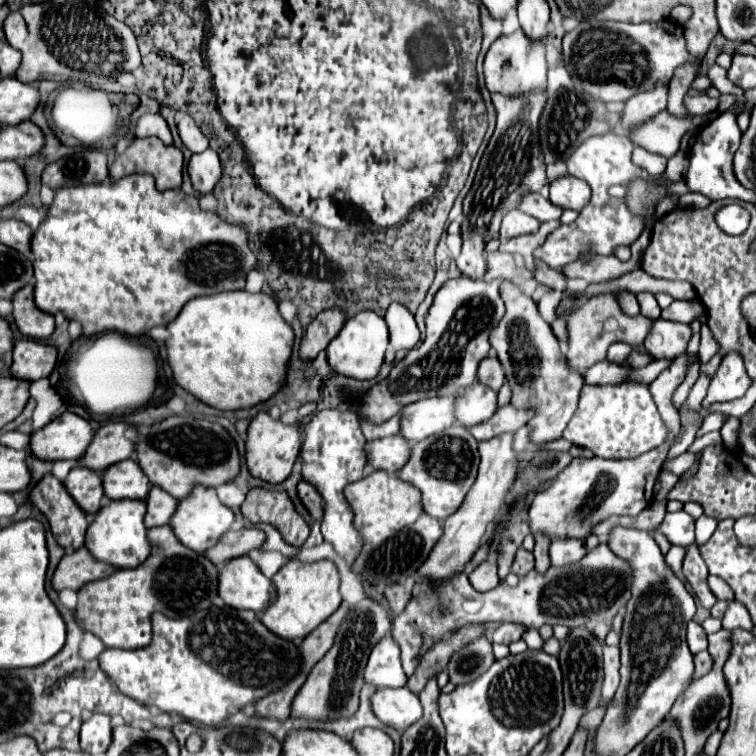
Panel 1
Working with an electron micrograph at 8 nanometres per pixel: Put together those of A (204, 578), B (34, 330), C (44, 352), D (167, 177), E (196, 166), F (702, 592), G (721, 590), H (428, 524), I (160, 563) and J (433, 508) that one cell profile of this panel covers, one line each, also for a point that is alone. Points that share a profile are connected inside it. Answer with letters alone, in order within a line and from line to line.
A I
B
C
D
E
F
G
H
J

